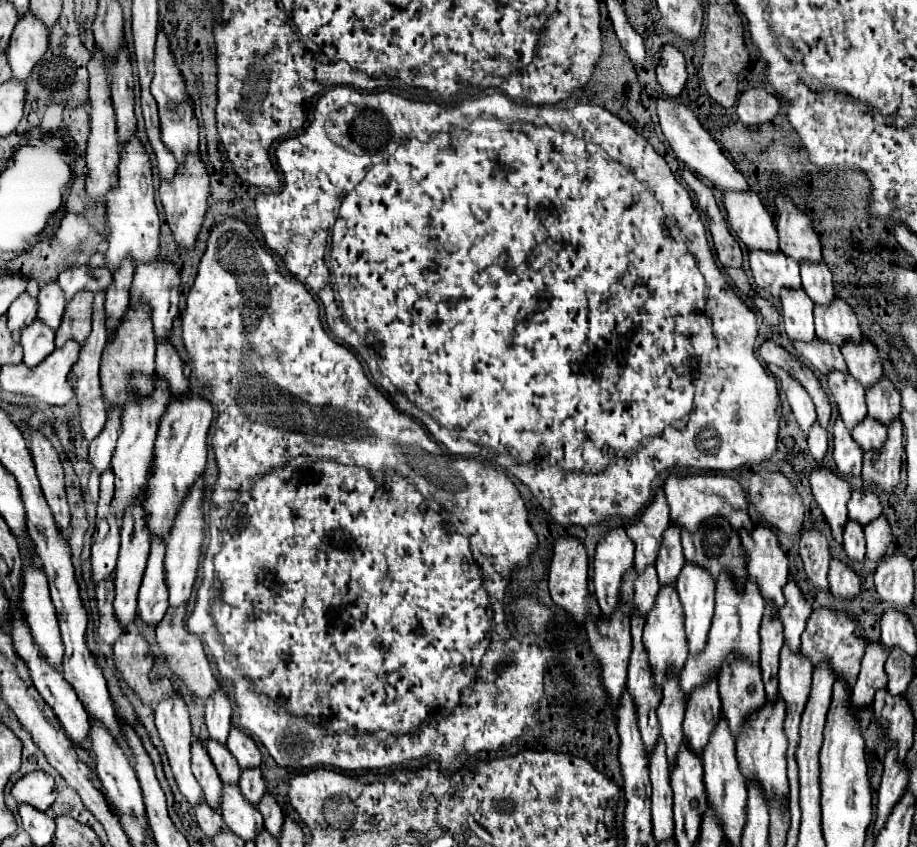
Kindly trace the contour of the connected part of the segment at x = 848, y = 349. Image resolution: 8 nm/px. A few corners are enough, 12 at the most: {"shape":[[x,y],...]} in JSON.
{"shape":[[864,338],[844,344],[842,356],[866,390],[882,378],[876,348]]}

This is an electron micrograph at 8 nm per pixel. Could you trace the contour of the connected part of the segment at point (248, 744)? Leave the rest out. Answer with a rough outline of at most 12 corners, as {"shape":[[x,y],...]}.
{"shape":[[232,728],[226,748],[240,770],[258,768],[260,750],[250,736]]}

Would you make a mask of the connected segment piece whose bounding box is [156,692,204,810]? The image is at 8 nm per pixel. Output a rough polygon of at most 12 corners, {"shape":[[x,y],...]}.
{"shape":[[178,692],[156,706],[174,780],[192,810],[204,800],[190,770],[192,728]]}

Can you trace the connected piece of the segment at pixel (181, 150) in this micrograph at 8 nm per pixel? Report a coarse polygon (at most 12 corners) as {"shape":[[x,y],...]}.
{"shape":[[158,32],[152,96],[178,166],[198,154],[198,120]]}

